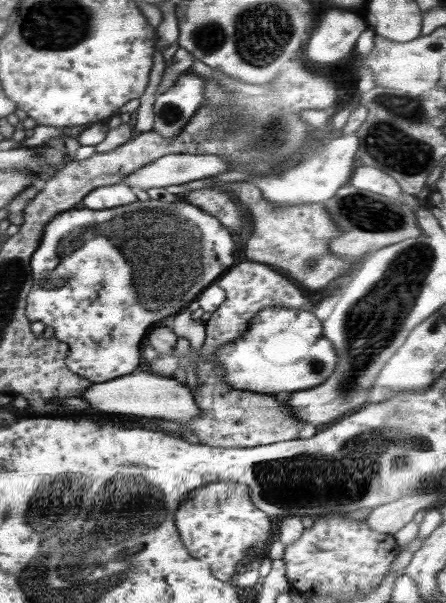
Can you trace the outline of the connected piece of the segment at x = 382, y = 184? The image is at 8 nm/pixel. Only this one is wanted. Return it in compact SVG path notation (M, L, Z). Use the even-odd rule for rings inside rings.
M355 165L353 174L349 180L351 186L360 188L362 191L369 191L373 194L402 201L402 190L392 176L388 176L376 168L365 165Z

